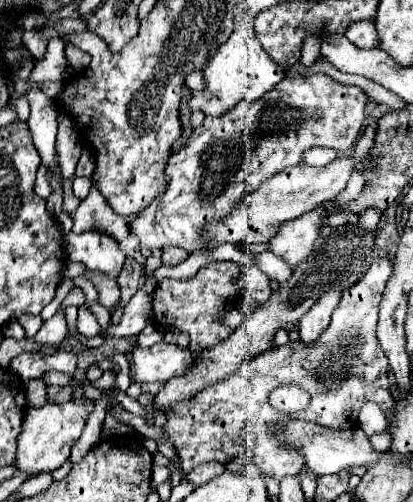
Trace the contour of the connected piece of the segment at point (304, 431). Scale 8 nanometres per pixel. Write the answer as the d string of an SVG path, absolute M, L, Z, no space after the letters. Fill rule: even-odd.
M291 421L285 429L283 441L291 443L293 447L297 447L301 451L301 455L305 457L309 469L315 475L327 475L327 473L339 473L341 469L347 469L351 465L363 465L363 467L371 467L375 465L377 459L383 457L381 451L373 449L369 437L365 435L365 431L361 427L355 429L345 429L345 431L333 431L333 429L323 429L317 427L313 423L307 421Z

